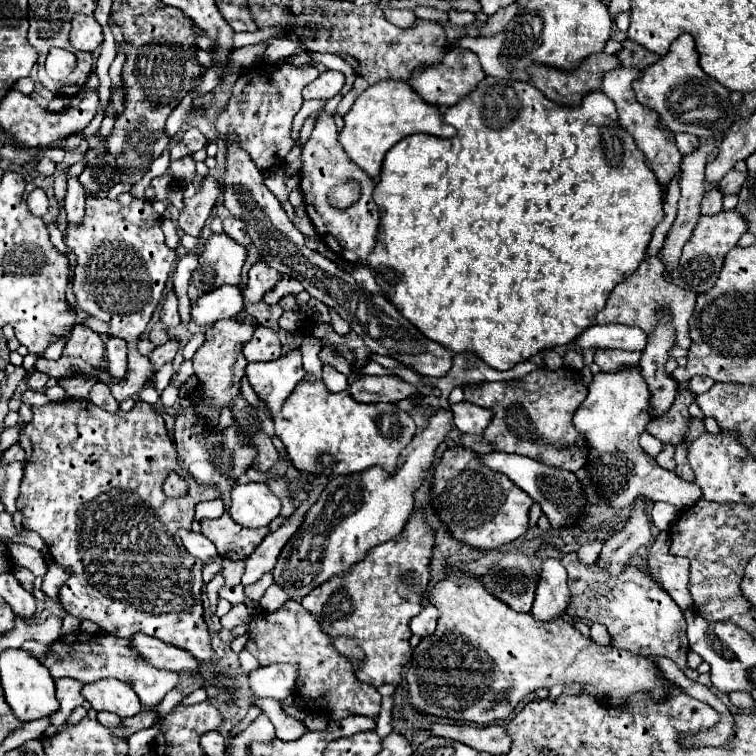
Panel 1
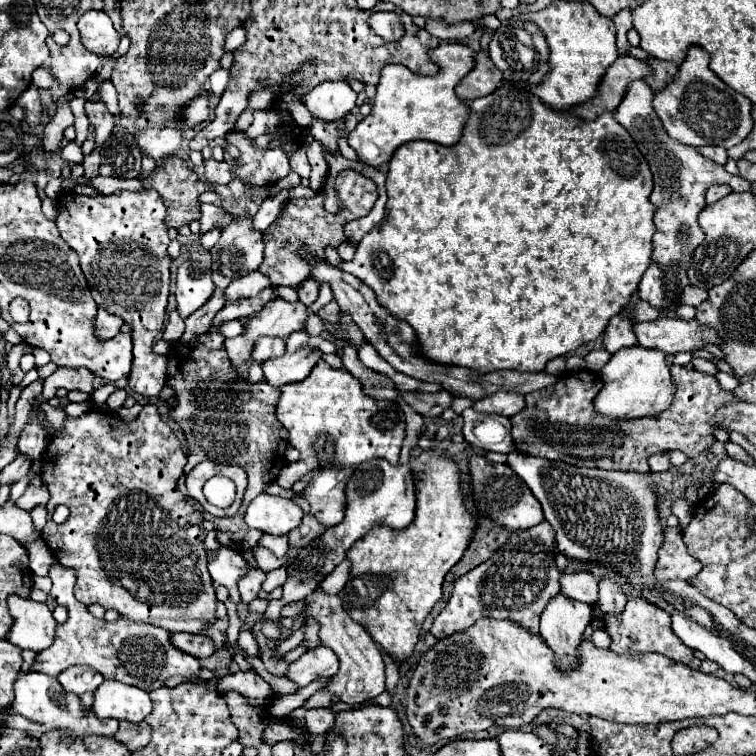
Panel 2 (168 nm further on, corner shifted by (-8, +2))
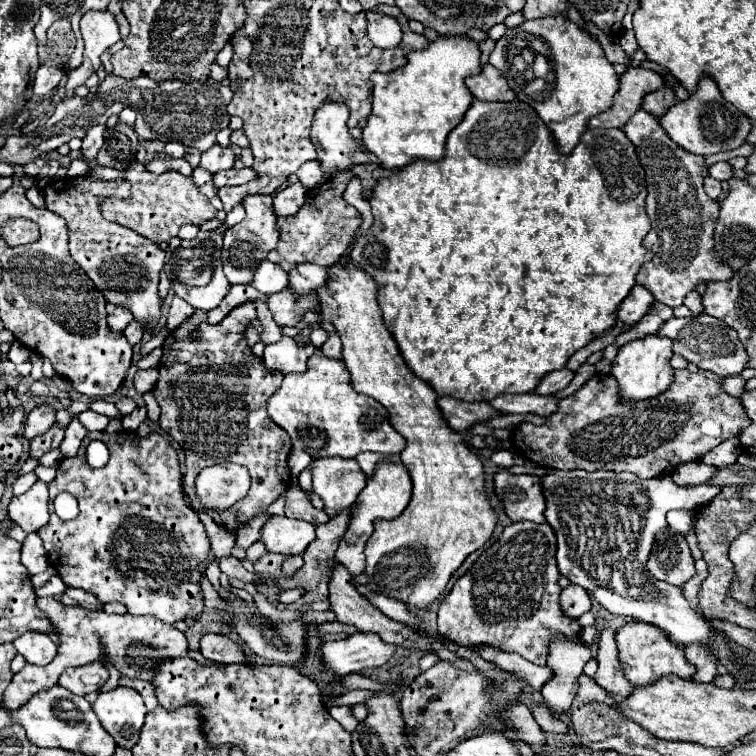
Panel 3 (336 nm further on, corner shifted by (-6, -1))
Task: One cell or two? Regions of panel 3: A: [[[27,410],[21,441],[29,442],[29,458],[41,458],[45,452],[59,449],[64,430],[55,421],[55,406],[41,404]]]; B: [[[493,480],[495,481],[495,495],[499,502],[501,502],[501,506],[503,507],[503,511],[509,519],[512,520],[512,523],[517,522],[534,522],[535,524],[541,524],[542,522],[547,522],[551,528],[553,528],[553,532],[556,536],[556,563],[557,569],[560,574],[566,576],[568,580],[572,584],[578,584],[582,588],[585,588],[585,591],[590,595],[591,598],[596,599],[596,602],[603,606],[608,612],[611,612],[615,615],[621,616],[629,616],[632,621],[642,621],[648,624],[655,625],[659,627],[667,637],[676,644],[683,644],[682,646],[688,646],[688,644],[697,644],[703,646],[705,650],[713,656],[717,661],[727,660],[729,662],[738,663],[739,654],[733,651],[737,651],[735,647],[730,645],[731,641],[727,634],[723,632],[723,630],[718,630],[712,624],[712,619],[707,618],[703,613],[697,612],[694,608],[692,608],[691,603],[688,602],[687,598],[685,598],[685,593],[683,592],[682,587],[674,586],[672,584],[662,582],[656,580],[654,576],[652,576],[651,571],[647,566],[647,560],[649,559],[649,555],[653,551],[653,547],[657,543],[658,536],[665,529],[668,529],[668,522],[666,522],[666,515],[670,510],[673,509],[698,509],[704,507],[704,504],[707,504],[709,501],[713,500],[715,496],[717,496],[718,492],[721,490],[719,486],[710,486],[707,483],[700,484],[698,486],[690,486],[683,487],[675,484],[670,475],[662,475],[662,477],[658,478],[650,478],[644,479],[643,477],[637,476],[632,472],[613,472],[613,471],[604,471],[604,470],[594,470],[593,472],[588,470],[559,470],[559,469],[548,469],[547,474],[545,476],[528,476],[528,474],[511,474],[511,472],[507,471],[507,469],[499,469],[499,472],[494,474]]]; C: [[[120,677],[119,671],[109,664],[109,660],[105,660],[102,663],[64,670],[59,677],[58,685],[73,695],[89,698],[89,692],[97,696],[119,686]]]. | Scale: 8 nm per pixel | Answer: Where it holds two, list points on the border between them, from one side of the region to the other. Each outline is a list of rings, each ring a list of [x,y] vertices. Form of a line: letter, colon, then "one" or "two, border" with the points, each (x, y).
A: two, border (55, 422), (44, 434), (38, 435), (31, 443)
B: two, border (540, 478), (540, 487), (545, 506), (543, 514), (546, 521)
C: two, border (102, 662), (109, 675), (107, 680), (94, 694)

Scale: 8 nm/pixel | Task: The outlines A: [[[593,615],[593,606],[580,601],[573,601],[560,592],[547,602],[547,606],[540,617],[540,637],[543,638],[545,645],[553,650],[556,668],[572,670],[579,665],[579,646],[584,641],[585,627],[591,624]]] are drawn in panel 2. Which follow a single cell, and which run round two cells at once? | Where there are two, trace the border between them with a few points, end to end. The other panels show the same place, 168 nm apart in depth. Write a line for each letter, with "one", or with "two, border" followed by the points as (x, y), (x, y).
A: one

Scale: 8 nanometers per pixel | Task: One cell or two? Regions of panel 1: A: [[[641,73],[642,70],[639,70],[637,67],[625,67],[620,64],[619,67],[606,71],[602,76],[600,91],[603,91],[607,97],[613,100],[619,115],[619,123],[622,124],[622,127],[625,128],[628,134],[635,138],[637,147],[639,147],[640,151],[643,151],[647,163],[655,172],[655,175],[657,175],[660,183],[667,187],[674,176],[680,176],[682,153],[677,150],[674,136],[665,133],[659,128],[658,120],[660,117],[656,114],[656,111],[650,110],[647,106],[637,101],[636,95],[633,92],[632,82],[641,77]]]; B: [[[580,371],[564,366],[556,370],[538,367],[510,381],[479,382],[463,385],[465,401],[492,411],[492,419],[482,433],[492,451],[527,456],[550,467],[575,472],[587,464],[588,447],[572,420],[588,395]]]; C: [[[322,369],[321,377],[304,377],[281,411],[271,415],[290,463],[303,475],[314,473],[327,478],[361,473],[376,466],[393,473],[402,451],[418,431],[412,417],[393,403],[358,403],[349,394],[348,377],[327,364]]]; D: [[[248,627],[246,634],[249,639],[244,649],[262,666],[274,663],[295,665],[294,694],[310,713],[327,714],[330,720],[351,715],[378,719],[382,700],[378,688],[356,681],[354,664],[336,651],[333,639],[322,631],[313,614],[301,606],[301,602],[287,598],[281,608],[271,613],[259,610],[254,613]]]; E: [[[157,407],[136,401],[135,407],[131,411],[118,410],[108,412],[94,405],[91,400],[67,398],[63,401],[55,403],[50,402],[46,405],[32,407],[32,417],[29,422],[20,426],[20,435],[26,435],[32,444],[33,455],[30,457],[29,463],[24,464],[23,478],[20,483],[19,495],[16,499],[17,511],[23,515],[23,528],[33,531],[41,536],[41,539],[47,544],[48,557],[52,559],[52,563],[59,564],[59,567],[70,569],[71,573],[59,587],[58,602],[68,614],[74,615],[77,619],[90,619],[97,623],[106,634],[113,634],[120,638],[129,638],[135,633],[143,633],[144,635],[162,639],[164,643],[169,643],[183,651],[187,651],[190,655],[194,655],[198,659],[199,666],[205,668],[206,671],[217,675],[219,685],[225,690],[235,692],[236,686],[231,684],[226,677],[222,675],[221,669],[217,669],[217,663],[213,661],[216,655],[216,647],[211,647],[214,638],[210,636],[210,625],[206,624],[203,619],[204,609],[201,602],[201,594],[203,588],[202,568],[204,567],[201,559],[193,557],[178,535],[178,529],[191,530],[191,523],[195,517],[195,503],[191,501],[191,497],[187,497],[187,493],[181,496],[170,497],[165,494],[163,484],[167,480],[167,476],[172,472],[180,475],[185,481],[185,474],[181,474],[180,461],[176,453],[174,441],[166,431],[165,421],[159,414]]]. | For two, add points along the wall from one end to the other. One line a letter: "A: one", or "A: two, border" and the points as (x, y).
A: one
B: one
C: two, border (321, 377), (324, 386), (329, 391), (347, 390)
D: one
E: one

